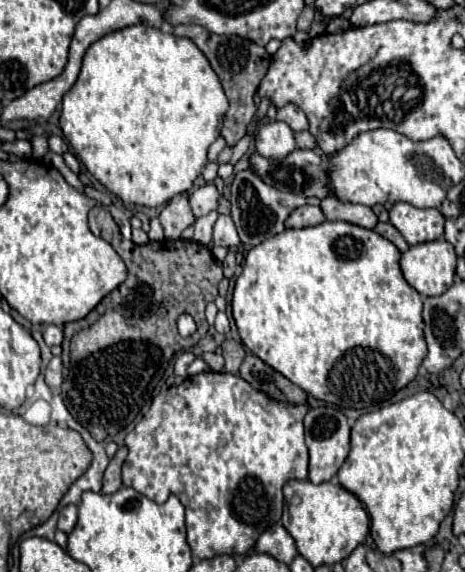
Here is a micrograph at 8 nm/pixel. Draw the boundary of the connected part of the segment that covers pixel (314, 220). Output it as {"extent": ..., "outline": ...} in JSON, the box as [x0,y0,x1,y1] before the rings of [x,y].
{"extent":[286,205,326,229],"outline":[[[304,205],[304,207],[298,207],[298,209],[286,219],[286,227],[304,229],[304,227],[320,225],[320,223],[324,223],[324,221],[326,221],[326,217],[324,217],[324,213],[322,213],[318,207]]]}

